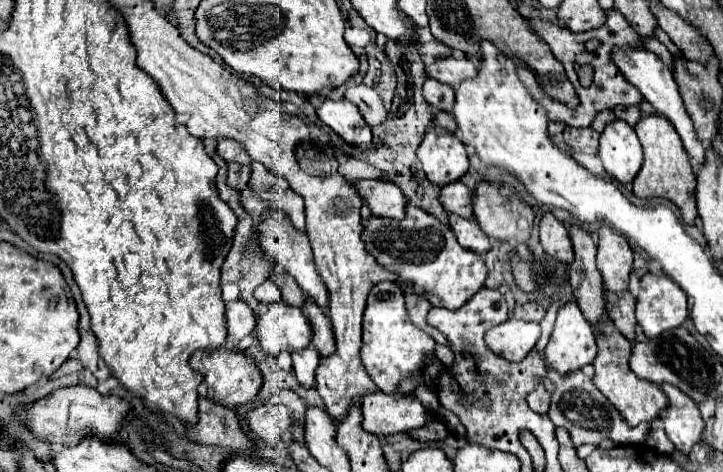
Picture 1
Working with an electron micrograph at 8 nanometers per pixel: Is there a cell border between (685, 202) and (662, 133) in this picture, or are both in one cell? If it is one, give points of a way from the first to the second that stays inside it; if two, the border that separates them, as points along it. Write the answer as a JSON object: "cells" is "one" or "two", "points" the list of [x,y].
{"cells":"one","points":[[665,172]]}

